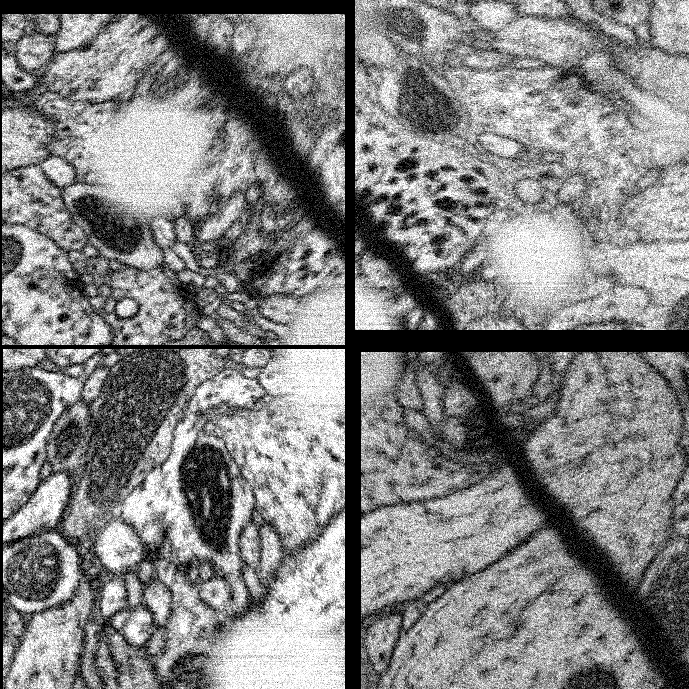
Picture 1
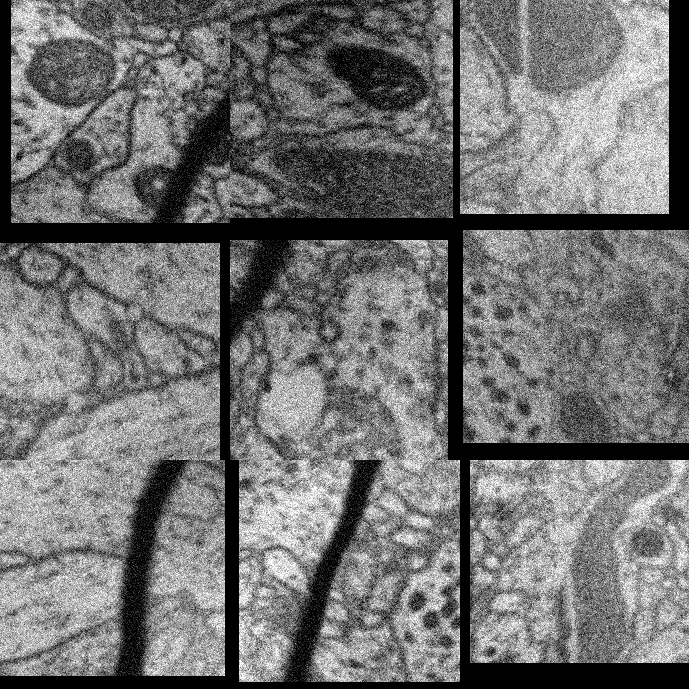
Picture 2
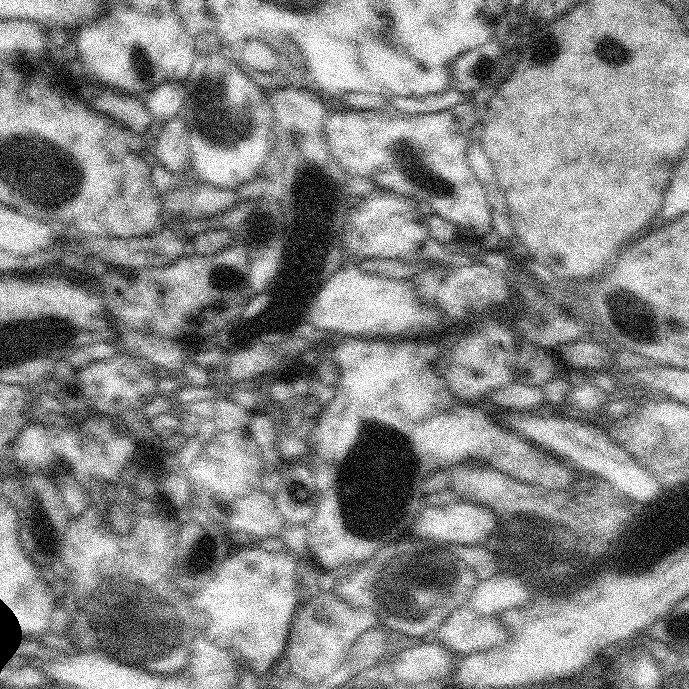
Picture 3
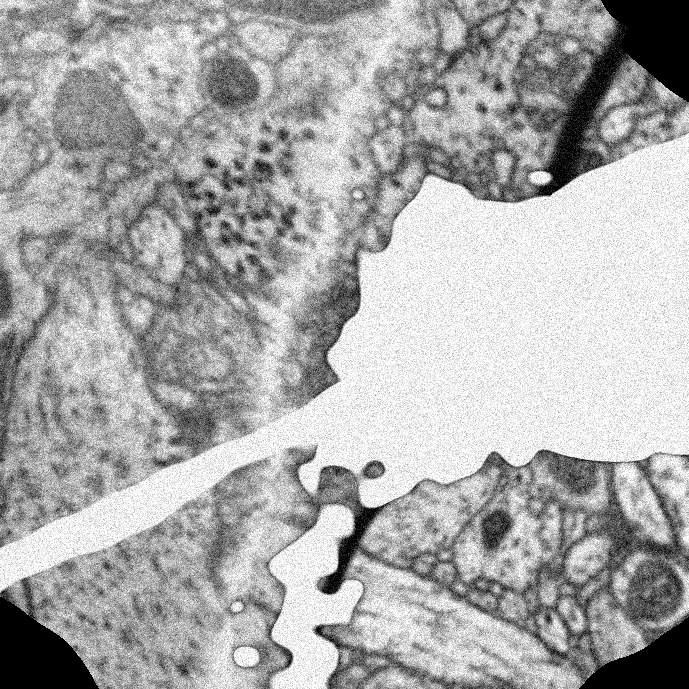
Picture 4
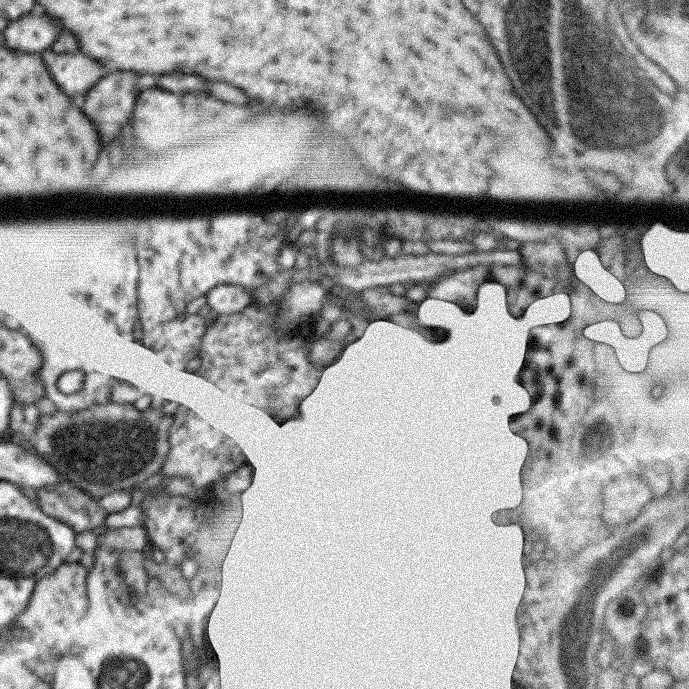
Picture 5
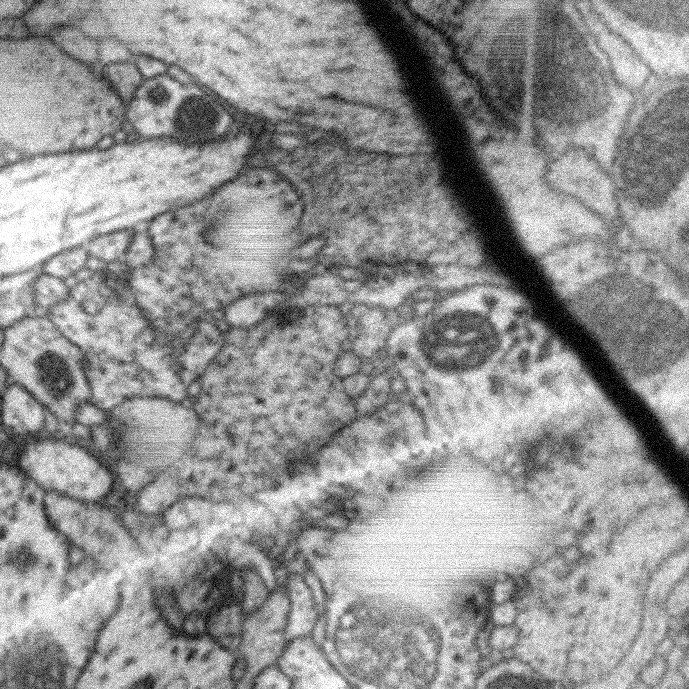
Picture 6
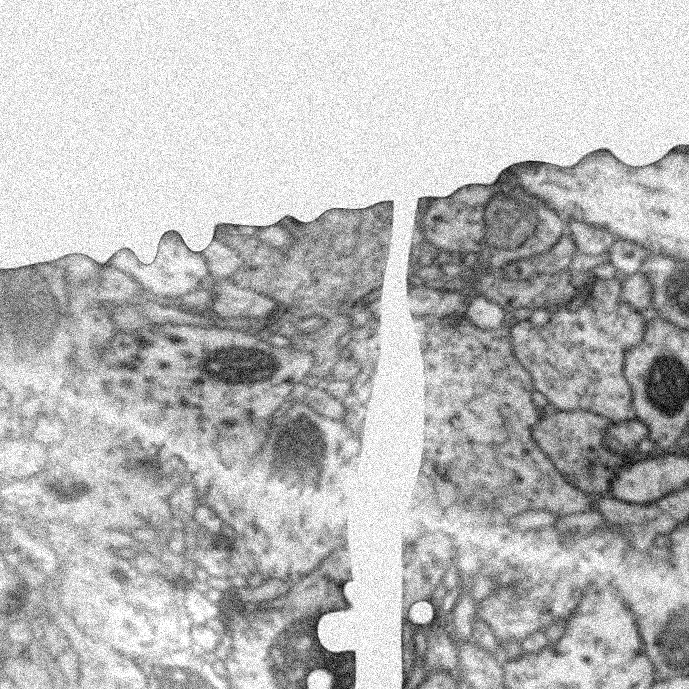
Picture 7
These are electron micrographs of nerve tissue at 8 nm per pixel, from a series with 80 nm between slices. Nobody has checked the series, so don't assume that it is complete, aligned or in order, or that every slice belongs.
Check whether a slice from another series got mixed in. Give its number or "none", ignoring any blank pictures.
3

